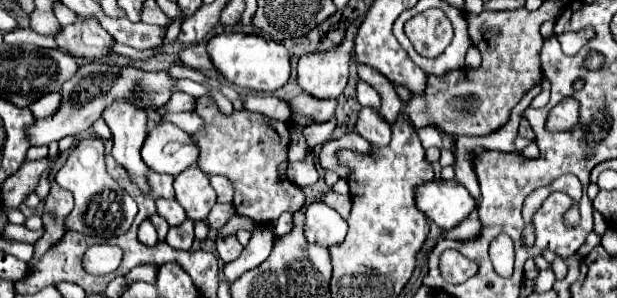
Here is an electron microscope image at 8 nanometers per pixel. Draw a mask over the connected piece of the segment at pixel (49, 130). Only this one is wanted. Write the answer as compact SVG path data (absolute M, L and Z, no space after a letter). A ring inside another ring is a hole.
M86 63L82 65L76 75L72 79L68 79L68 83L64 83L64 87L60 89L62 95L62 103L56 111L56 115L50 115L48 119L36 119L36 123L32 123L32 127L28 127L28 141L34 145L50 145L52 141L60 141L62 137L68 135L78 135L82 131L86 131L100 115L102 111L118 97L126 97L128 93L132 93L134 85L142 83L150 95L146 97L146 103L152 107L162 107L166 101L170 101L172 89L174 89L174 81L170 79L168 73L160 71L160 73L146 73L140 71L136 67L118 67L118 65L106 65L106 63Z

